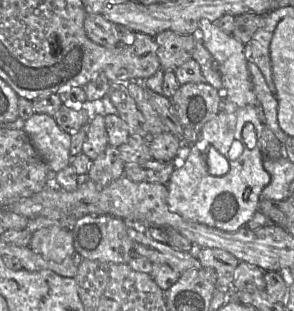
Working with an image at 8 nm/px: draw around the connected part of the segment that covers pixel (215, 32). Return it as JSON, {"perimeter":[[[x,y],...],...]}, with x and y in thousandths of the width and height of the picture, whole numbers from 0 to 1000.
{"perimeter":[[[687,61],[677,71],[673,119],[731,190],[752,241],[759,280],[748,293],[752,350],[796,360],[837,338],[878,338],[844,232],[844,190],[837,180],[837,145],[803,125],[793,109],[755,100],[731,71]]]}

